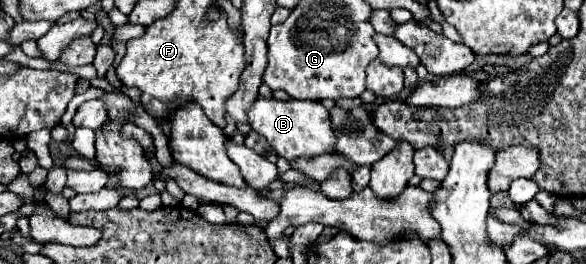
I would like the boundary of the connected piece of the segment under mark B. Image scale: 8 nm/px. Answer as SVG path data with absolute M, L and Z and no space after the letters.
M258 96L256 102L246 110L248 124L254 132L264 136L270 146L276 150L278 156L292 160L292 158L312 158L318 154L330 154L332 144L336 140L336 132L330 128L328 110L322 102L314 100L276 100L276 98L262 98Z

